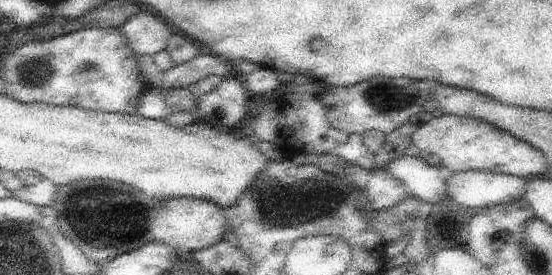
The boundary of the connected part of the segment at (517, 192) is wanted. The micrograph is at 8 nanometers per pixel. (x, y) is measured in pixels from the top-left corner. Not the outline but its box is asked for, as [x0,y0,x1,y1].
[448,171,528,211]

